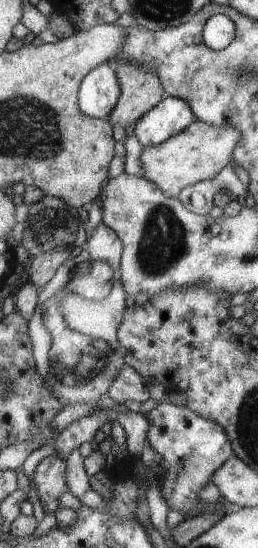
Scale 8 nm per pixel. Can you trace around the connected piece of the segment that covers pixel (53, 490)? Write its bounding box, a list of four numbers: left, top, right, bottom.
[33,452,66,515]

